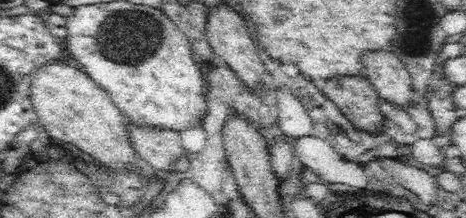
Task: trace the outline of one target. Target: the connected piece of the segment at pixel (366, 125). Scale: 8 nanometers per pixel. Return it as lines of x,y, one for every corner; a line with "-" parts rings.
363,74
332,76
322,92
357,130
374,135
383,130
386,118
380,111
379,94

